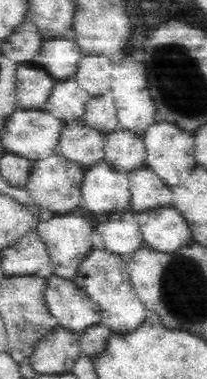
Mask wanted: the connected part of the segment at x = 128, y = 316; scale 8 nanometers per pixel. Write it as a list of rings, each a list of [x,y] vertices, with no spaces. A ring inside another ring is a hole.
[[[93,248],[81,262],[80,270],[73,279],[82,294],[99,306],[102,315],[100,323],[122,334],[135,331],[150,316],[150,311],[136,295],[126,262],[119,254]]]

